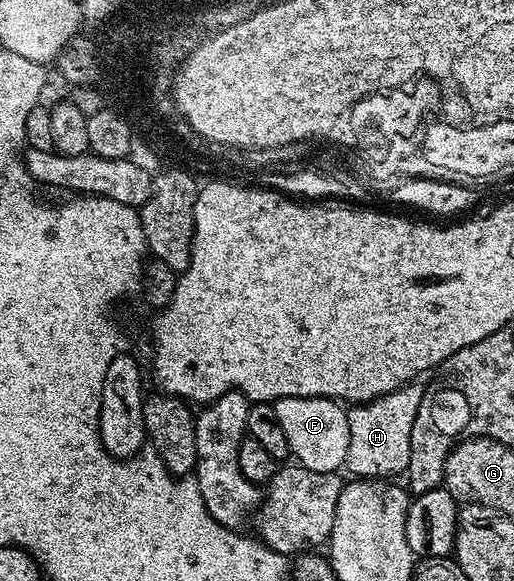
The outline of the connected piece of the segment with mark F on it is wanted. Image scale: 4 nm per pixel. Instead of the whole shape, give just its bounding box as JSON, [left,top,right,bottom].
[272,397,349,474]

